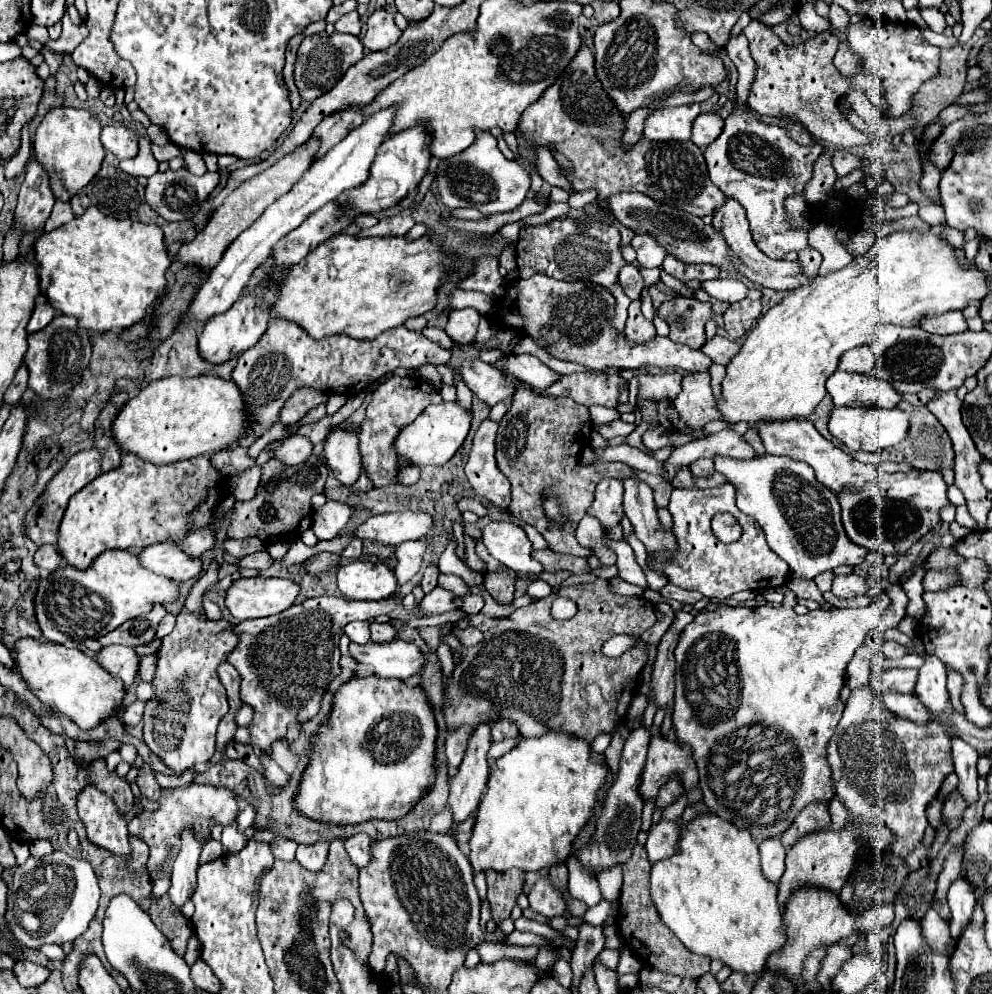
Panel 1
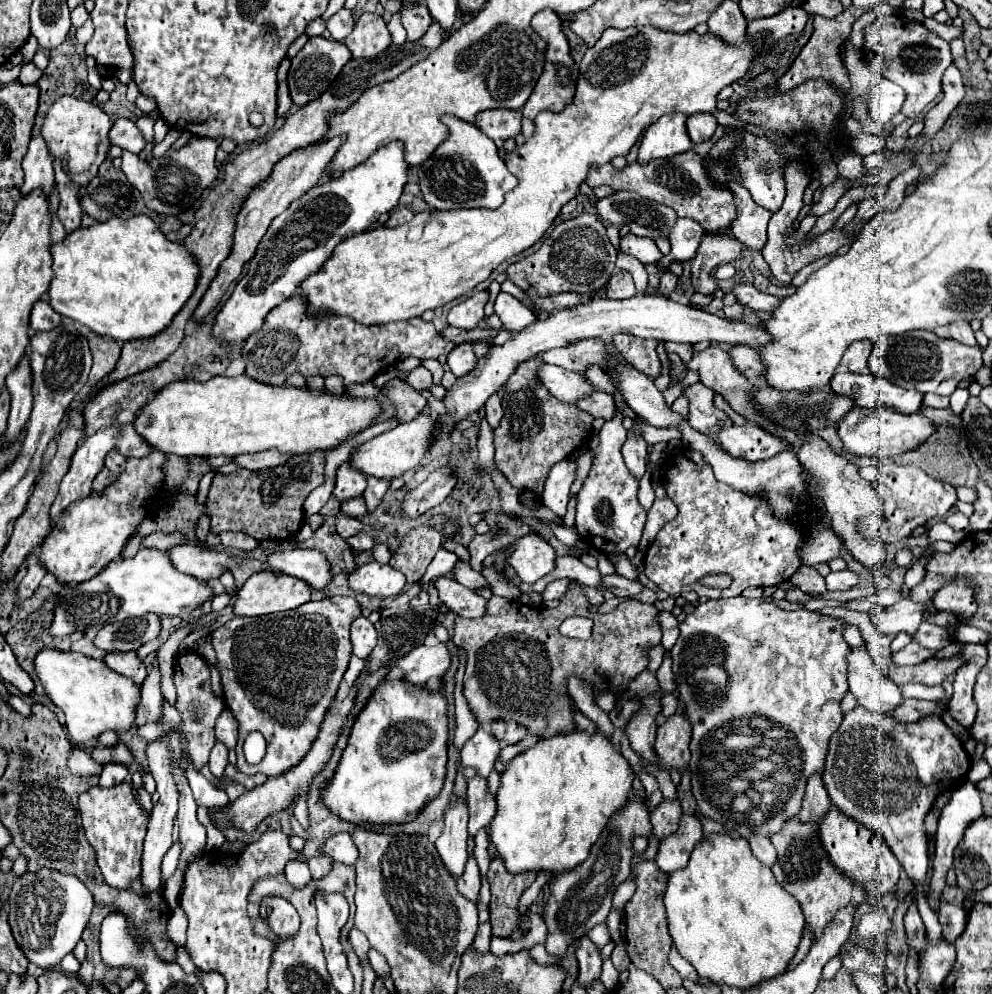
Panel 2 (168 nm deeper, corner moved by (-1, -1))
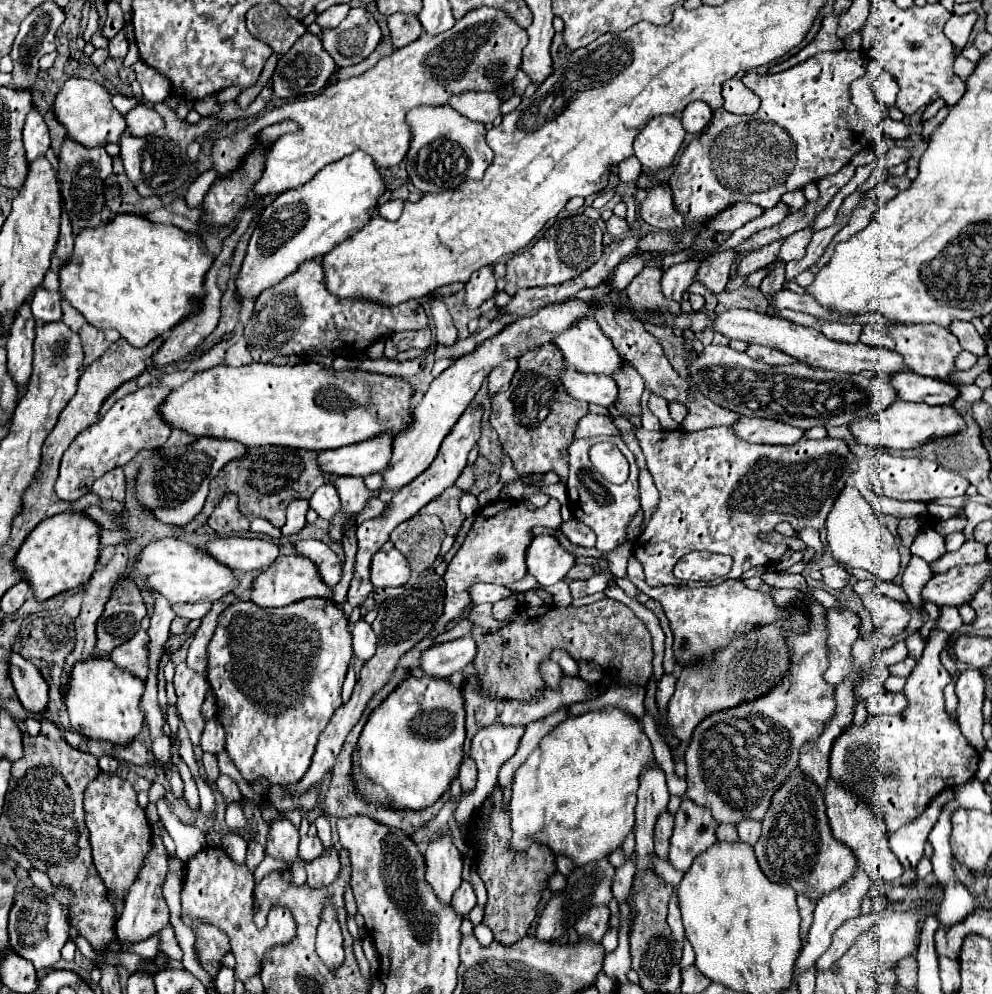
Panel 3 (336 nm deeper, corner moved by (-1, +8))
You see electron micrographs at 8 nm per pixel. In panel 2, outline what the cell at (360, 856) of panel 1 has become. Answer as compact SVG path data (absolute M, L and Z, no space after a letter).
M336 833L334 837L330 837L324 843L322 853L330 855L334 861L348 863L348 865L354 865L356 863L356 855L360 855L356 851L356 843L352 843L352 835L350 833Z

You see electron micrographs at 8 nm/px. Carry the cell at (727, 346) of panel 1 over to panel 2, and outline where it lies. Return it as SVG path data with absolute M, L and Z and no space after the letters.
M736 345L736 347L728 349L728 355L730 355L736 371L740 371L746 379L758 379L764 373L764 363L760 361L760 357L754 349Z

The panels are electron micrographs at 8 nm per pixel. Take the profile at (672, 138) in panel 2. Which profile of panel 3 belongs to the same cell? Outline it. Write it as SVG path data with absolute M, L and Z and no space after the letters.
M660 116L652 118L648 126L636 136L634 154L640 164L652 172L666 170L684 140L684 128L680 118L676 116Z

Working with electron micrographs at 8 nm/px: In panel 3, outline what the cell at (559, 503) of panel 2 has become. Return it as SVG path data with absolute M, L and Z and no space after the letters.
M550 498L550 502L544 508L530 510L524 502L506 502L496 500L484 508L478 510L476 520L472 524L472 530L468 532L468 538L464 540L462 548L456 552L452 562L446 568L444 582L446 582L446 598L444 598L444 614L436 620L436 626L432 630L438 630L446 626L448 622L460 618L464 610L472 604L470 598L470 586L478 582L492 582L510 586L522 576L526 576L526 550L528 542L532 542L534 526L546 526L546 528L560 528L562 516L560 516L560 504L558 500Z

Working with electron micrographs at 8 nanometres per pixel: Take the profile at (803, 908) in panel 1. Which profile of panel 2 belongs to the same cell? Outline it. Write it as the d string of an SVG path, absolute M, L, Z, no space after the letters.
M794 817L782 827L782 831L774 833L770 839L778 851L778 861L774 863L772 873L776 879L784 879L782 887L800 901L806 925L814 933L814 941L820 939L826 925L836 917L836 911L848 905L860 907L866 901L864 889L854 887L854 883L848 877L844 879L844 875L828 861L818 837L816 823L800 823L798 817Z

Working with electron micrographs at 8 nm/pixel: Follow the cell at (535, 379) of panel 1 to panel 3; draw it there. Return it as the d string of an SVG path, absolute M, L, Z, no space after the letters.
M566 368L566 370L562 370L560 380L566 386L568 394L576 400L584 400L588 404L598 404L604 408L616 404L618 386L612 376L582 374L582 372Z

